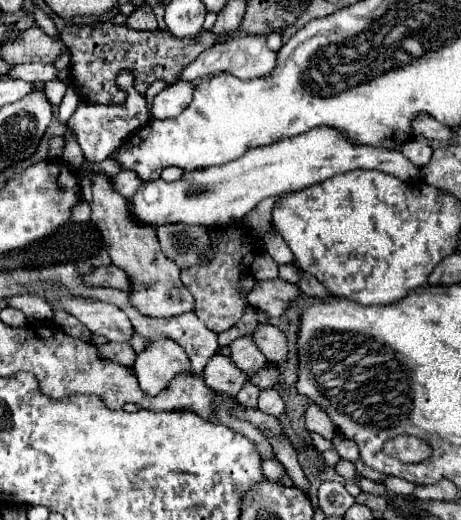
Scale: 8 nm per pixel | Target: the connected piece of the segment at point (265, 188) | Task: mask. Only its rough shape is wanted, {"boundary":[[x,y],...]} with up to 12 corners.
{"boundary":[[318,126],[224,166],[146,182],[142,224],[238,224],[336,174],[420,168]]}

